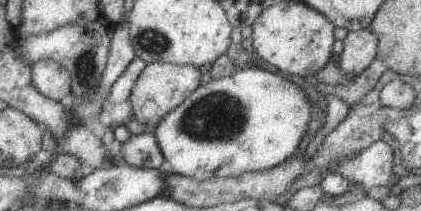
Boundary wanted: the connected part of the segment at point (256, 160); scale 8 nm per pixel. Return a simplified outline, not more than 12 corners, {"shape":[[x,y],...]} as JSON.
{"shape":[[283,73],[198,86],[154,126],[165,168],[263,172],[307,132]]}

